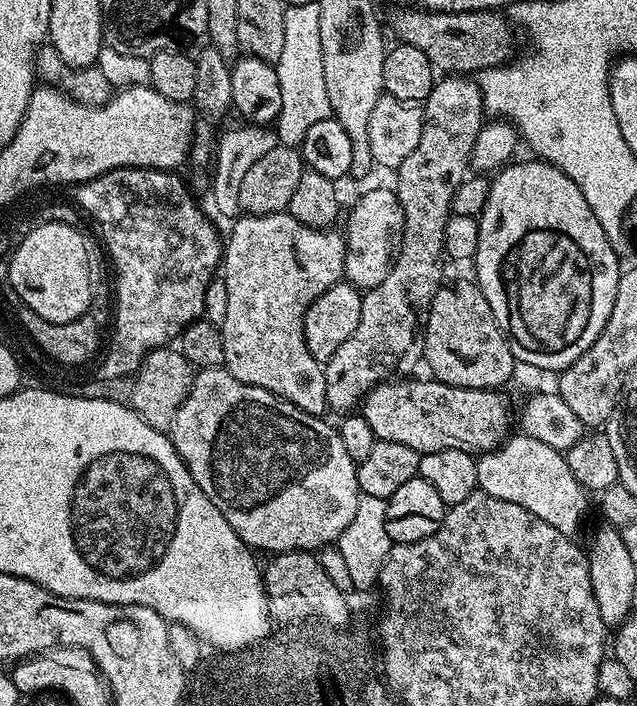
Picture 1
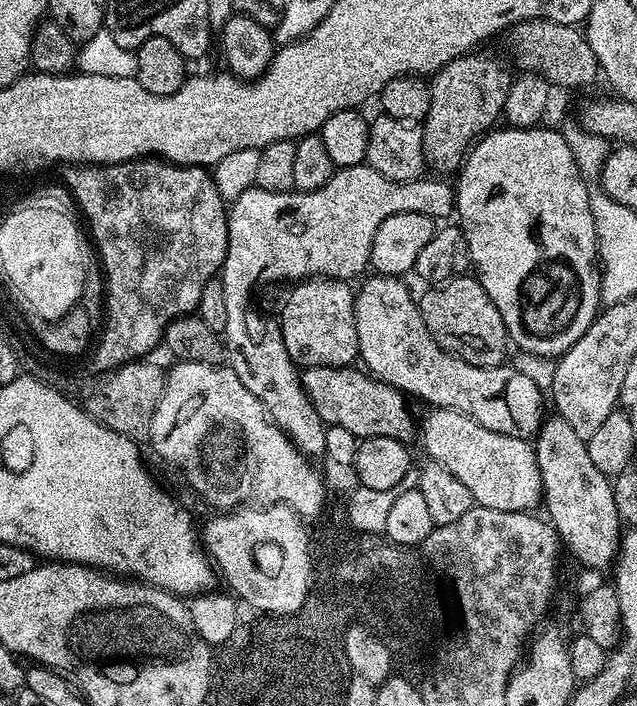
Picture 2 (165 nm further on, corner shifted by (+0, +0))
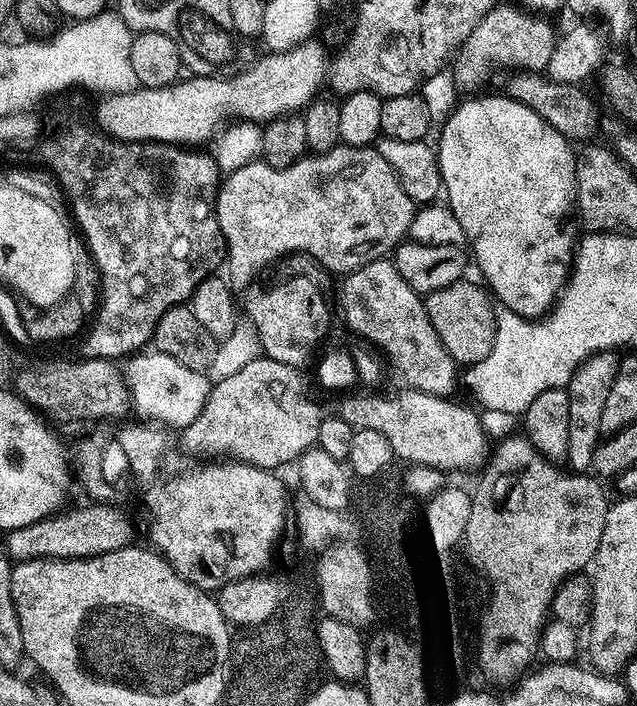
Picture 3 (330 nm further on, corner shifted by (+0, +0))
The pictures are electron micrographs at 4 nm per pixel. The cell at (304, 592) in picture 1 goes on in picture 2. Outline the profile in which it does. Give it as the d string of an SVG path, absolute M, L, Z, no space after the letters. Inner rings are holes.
M281 503L267 506L241 506L213 516L216 517L208 524L206 551L219 571L221 568L222 571L228 572L228 584L233 588L229 589L245 605L253 604L260 614L269 614L275 606L280 611L296 608L296 605L300 604L302 584L308 578L306 552L310 548L310 542L308 542L308 532L304 529L305 521L296 515L293 508L285 508Z

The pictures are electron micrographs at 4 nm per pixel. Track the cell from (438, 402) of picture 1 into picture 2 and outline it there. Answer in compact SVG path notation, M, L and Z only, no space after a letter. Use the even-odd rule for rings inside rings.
M344 365L303 369L301 380L304 392L311 398L325 425L345 426L360 440L366 437L394 437L396 440L411 441L410 438L416 434L416 424L410 420L407 397L399 389L355 368Z

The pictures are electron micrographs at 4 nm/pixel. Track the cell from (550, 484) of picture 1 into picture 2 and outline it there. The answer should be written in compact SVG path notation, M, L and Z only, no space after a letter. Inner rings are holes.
M431 409L429 415L420 422L420 438L428 452L429 459L450 470L460 482L470 490L473 501L482 508L506 510L507 512L525 512L535 509L543 499L541 472L538 470L535 447L527 440L514 438L513 435L498 434L487 430L472 417L462 415L452 409Z

